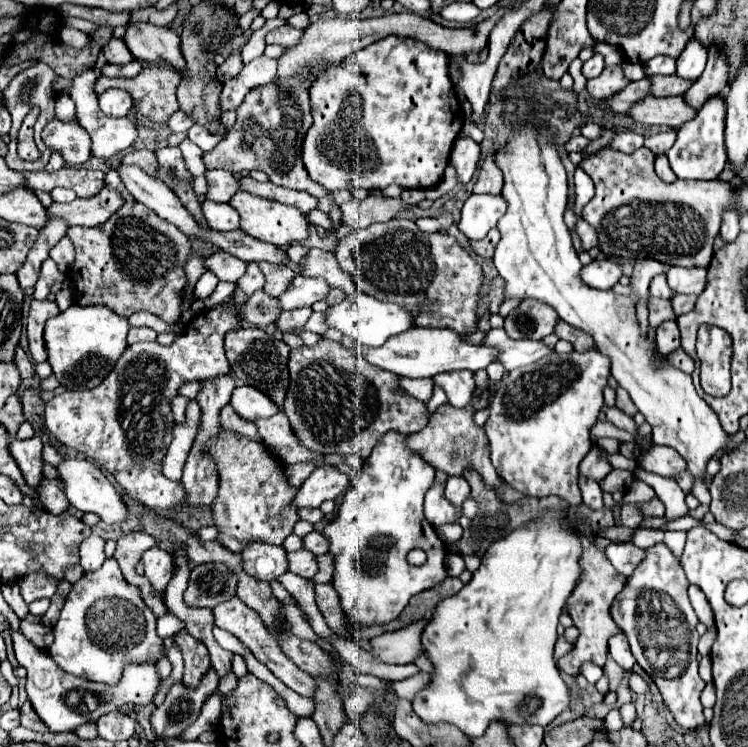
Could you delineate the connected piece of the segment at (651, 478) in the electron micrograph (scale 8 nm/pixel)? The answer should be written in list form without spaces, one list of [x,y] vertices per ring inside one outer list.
[[[636,469],[636,477],[642,479],[644,483],[648,483],[656,495],[662,499],[662,503],[666,505],[666,517],[668,519],[676,519],[680,515],[686,515],[688,513],[688,507],[684,503],[684,491],[678,487],[676,479],[668,479],[668,477],[662,477],[662,475],[656,475],[656,473],[650,473],[650,471],[644,471],[644,469]]]

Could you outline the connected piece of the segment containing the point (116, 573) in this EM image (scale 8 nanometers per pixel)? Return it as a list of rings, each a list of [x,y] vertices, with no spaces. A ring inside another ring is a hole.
[[[108,557],[104,565],[96,571],[86,571],[72,587],[68,593],[64,607],[60,611],[60,617],[56,625],[52,627],[54,633],[54,643],[50,645],[50,657],[58,663],[58,667],[70,675],[88,679],[88,681],[100,681],[106,685],[118,685],[122,679],[124,665],[130,663],[158,663],[160,657],[164,657],[164,643],[158,637],[156,629],[156,619],[148,605],[144,605],[140,591],[124,581],[118,563],[114,557]]]

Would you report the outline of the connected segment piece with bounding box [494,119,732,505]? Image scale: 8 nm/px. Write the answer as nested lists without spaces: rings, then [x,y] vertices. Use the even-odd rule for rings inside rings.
[[[526,119],[524,123],[514,125],[512,137],[510,137],[508,143],[506,143],[506,153],[498,153],[498,155],[496,155],[496,161],[498,161],[498,167],[500,167],[502,173],[504,173],[502,197],[506,197],[506,201],[508,201],[508,211],[506,211],[504,217],[498,221],[498,229],[500,229],[500,235],[502,235],[502,237],[500,237],[498,249],[496,249],[496,253],[494,253],[494,267],[498,269],[500,277],[504,279],[504,295],[506,295],[506,299],[514,299],[514,297],[516,297],[516,299],[522,299],[522,301],[524,301],[524,299],[538,299],[538,301],[550,305],[550,307],[560,315],[562,321],[566,321],[566,323],[570,323],[570,325],[574,325],[574,327],[578,327],[578,329],[582,329],[582,331],[588,331],[588,333],[594,337],[596,345],[612,359],[612,377],[620,383],[620,387],[624,387],[624,389],[628,391],[628,395],[630,395],[630,399],[634,401],[636,409],[638,409],[638,411],[646,417],[646,421],[652,425],[652,431],[654,431],[652,439],[654,439],[654,443],[656,443],[656,445],[672,447],[672,449],[676,449],[676,451],[686,459],[688,471],[690,471],[690,475],[694,477],[694,483],[692,483],[692,491],[690,491],[690,493],[692,493],[702,505],[710,505],[711,496],[705,484],[706,465],[708,465],[710,459],[714,459],[720,451],[724,451],[724,449],[728,447],[728,443],[732,441],[732,435],[728,435],[728,433],[722,429],[718,415],[716,415],[716,413],[710,409],[710,405],[696,393],[696,389],[694,389],[694,385],[692,385],[692,377],[686,375],[686,373],[682,373],[682,371],[678,371],[678,369],[674,369],[674,367],[670,367],[670,365],[666,363],[664,357],[660,357],[656,351],[650,351],[650,341],[648,341],[648,339],[640,339],[640,329],[638,329],[638,321],[636,321],[636,311],[634,311],[634,303],[630,301],[630,297],[616,295],[616,293],[612,293],[612,291],[590,289],[590,287],[582,285],[582,281],[578,281],[578,269],[582,267],[582,263],[580,263],[580,259],[578,259],[578,255],[576,255],[576,251],[574,251],[574,247],[572,247],[572,237],[570,237],[570,231],[568,231],[568,227],[566,227],[566,223],[564,223],[564,211],[566,211],[566,199],[568,199],[568,181],[566,181],[566,171],[564,171],[564,167],[562,167],[562,161],[560,161],[560,157],[558,157],[558,149],[552,145],[552,131],[550,131],[550,127],[546,127],[546,125],[542,125],[542,123],[534,123],[534,121],[530,121],[530,119]],[[654,357],[660,357],[660,359],[662,359],[662,367],[660,367],[660,369],[652,369],[652,359],[654,359]]]

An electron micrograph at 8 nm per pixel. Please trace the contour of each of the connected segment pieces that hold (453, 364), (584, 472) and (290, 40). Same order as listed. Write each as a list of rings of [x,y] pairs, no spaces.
[[[412,327],[406,333],[390,337],[382,347],[378,349],[366,349],[364,345],[356,345],[356,351],[362,359],[368,363],[386,369],[390,373],[396,373],[400,377],[434,377],[444,371],[478,371],[486,369],[494,361],[494,353],[490,349],[482,349],[480,345],[468,345],[462,343],[460,335],[452,329],[424,329],[424,327]]]
[[[590,451],[590,453],[582,459],[582,463],[580,463],[580,477],[584,477],[584,479],[594,479],[594,481],[598,481],[598,483],[600,483],[610,471],[612,471],[612,467],[610,467],[610,463],[606,461],[606,457],[598,455],[596,451]]]
[[[284,25],[284,27],[278,27],[278,29],[270,31],[266,35],[266,43],[278,43],[282,47],[290,47],[290,45],[296,45],[300,37],[302,37],[302,31],[300,29],[294,29],[290,25]]]

